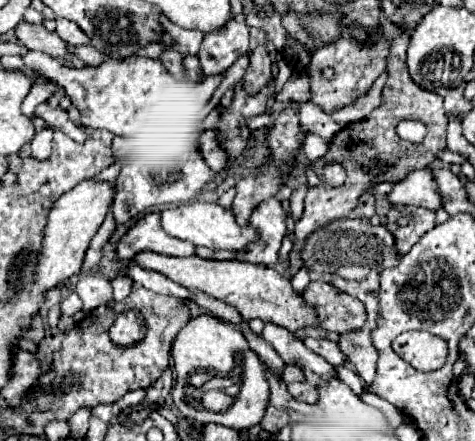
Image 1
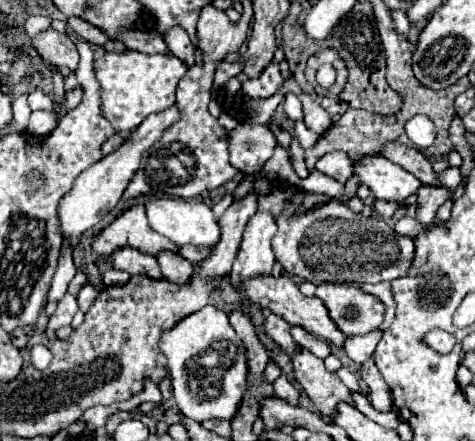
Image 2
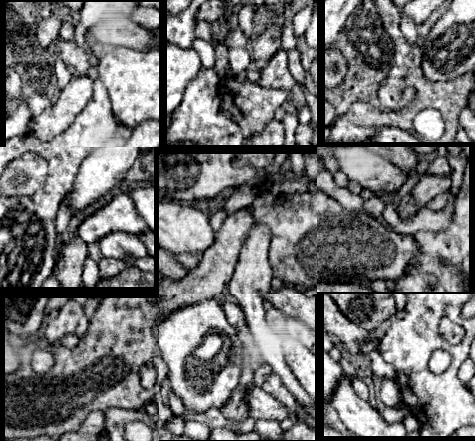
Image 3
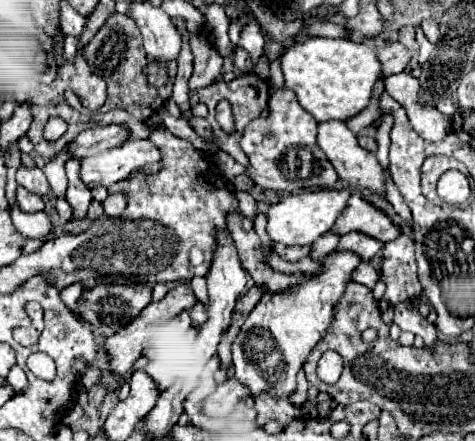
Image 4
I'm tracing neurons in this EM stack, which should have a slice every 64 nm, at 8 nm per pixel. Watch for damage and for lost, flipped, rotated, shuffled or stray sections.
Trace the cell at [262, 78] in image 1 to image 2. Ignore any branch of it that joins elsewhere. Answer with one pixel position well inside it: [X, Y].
[271, 6]

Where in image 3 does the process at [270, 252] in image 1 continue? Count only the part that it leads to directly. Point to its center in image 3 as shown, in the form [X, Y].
[251, 283]

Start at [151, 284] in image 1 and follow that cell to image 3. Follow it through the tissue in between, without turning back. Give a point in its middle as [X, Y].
[116, 246]

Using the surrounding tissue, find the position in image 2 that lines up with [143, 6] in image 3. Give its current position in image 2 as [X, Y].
[138, 5]

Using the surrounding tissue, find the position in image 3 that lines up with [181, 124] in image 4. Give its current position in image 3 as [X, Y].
[301, 121]

